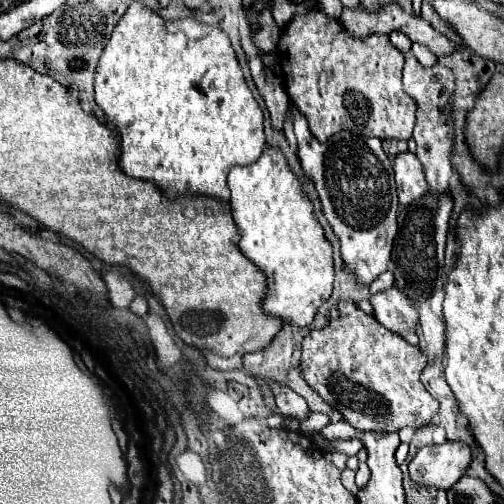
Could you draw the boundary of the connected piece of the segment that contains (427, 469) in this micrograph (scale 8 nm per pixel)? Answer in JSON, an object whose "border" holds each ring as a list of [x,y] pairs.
{"border":[[[445,441],[441,445],[429,445],[409,463],[411,479],[419,485],[431,485],[437,489],[451,489],[459,477],[465,475],[471,463],[471,449],[463,441]]]}

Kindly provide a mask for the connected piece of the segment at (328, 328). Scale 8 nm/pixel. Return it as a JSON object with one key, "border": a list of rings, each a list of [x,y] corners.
{"border":[[[337,301],[339,319],[329,321],[323,329],[311,331],[303,339],[301,373],[307,385],[357,431],[393,433],[403,427],[419,429],[439,411],[439,401],[425,389],[419,375],[427,357],[419,347],[395,337],[373,315],[363,313],[355,301]]]}

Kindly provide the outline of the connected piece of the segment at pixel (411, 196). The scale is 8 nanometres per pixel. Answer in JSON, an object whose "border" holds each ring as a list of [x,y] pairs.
{"border":[[[405,151],[395,157],[395,181],[397,181],[397,193],[399,201],[403,205],[409,205],[411,201],[417,201],[427,193],[427,181],[425,181],[425,171],[421,161],[417,159],[415,153]]]}

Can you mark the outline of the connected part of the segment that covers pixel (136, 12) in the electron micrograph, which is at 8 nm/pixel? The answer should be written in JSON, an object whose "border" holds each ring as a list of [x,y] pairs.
{"border":[[[135,1],[129,5],[129,9],[123,13],[123,17],[119,19],[119,23],[115,25],[111,37],[105,43],[103,55],[99,59],[99,69],[95,75],[95,101],[99,103],[99,107],[105,111],[107,119],[115,125],[115,131],[121,137],[121,159],[119,159],[119,167],[135,179],[145,179],[145,181],[153,181],[167,197],[177,197],[177,195],[211,195],[217,199],[227,201],[229,199],[229,187],[227,187],[227,173],[233,165],[251,165],[253,161],[257,161],[265,149],[265,133],[263,133],[263,111],[259,109],[259,103],[255,101],[253,93],[249,91],[243,71],[237,63],[237,55],[229,43],[229,37],[225,31],[213,27],[213,25],[205,25],[201,21],[197,21],[195,17],[181,17],[181,19],[163,19],[161,15],[157,15],[155,11],[147,9],[143,3]]]}

